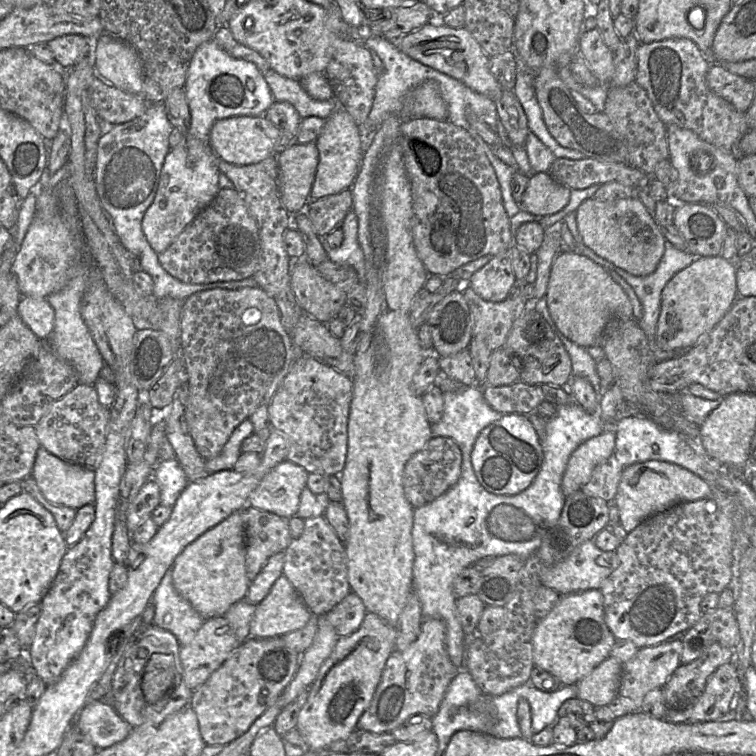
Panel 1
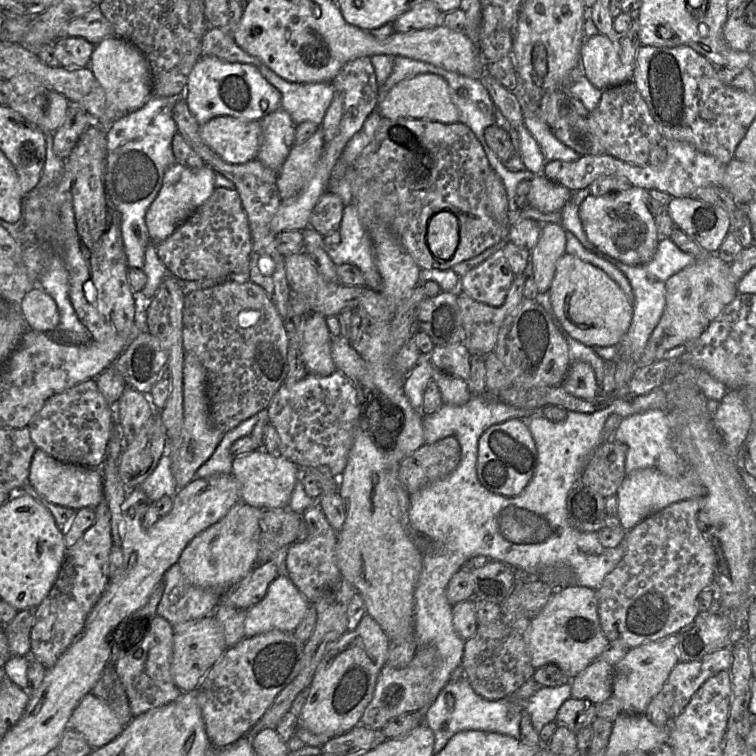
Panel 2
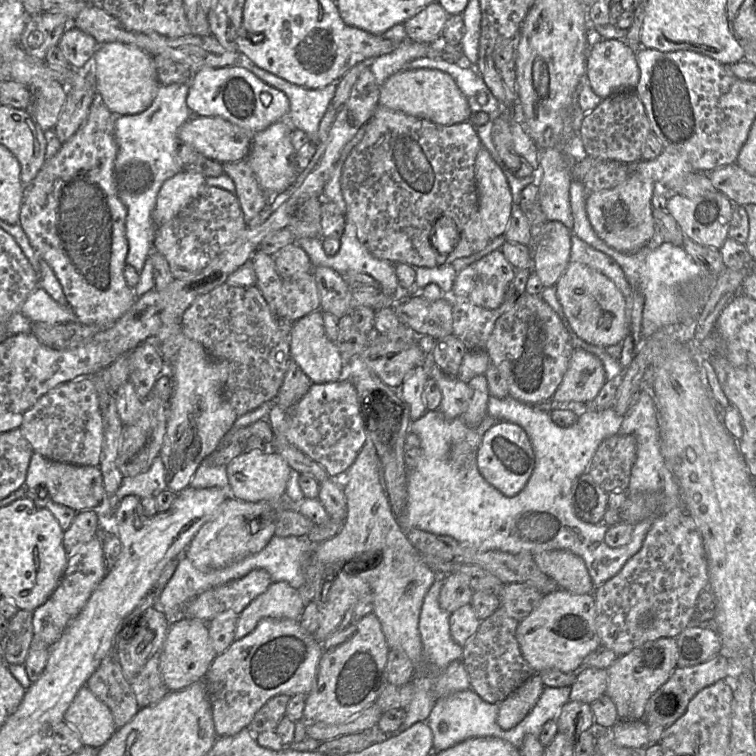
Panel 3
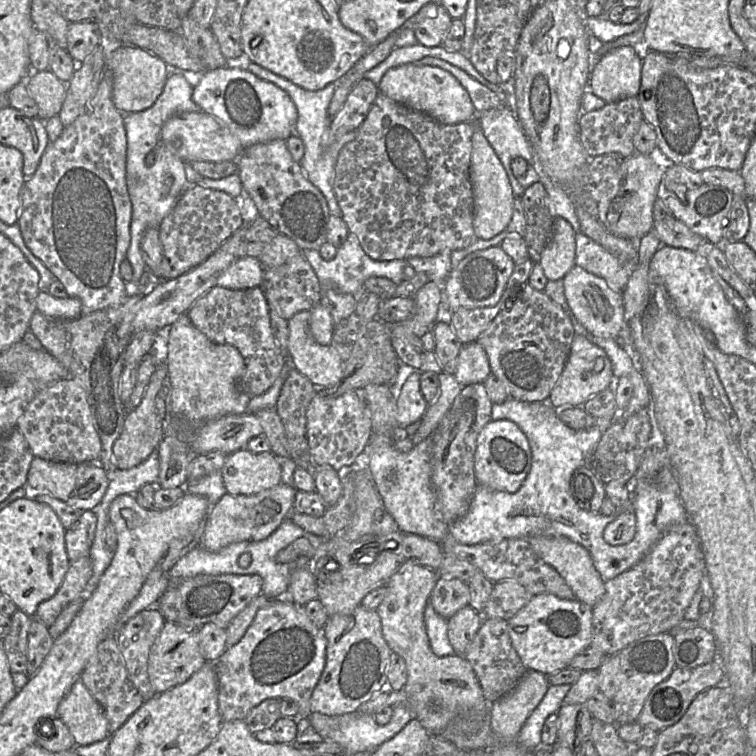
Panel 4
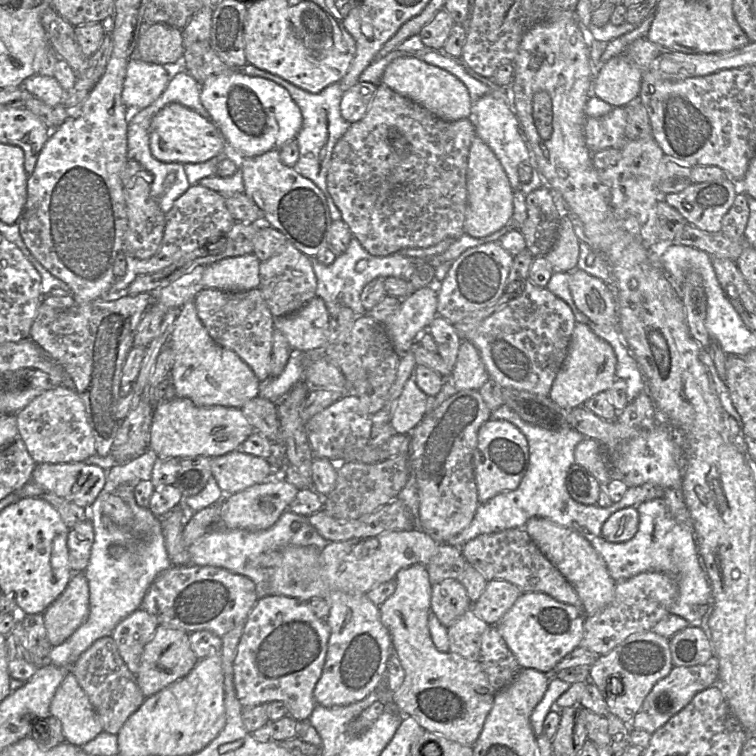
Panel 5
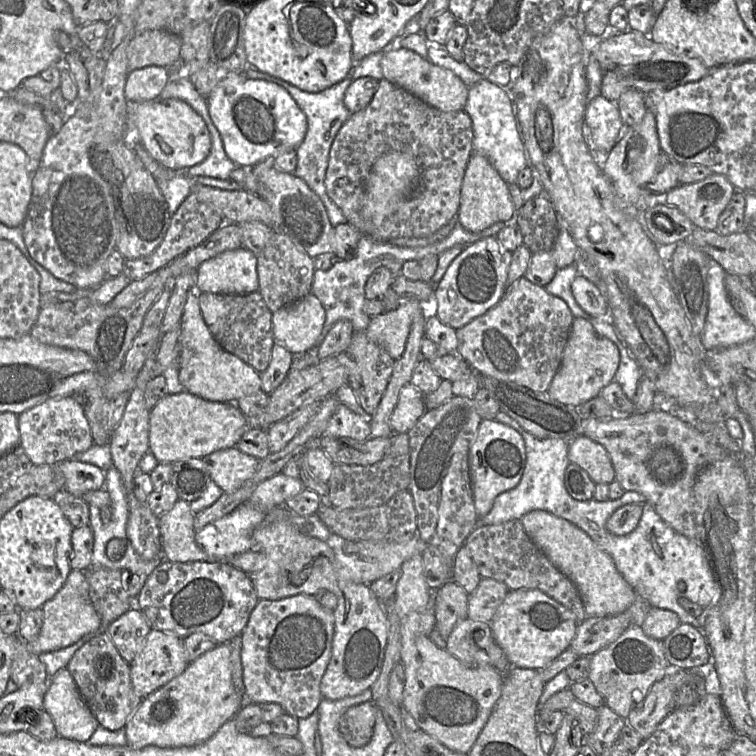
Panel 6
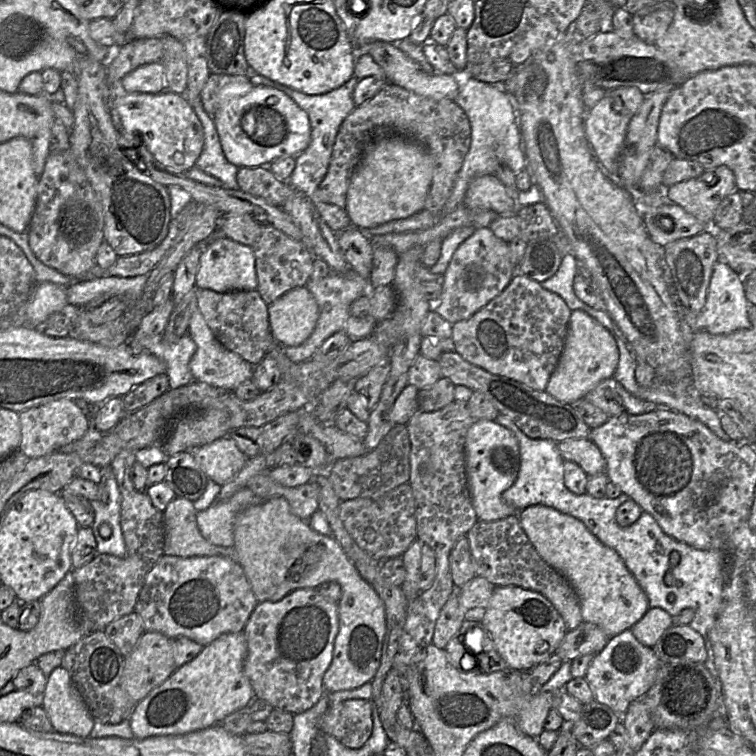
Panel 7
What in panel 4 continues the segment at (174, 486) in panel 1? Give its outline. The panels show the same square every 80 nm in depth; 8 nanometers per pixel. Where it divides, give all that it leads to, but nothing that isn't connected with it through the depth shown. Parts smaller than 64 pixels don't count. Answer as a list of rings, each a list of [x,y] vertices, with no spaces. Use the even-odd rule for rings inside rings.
[[[156,450],[146,460],[133,468],[127,470],[117,468],[107,473],[109,484],[103,496],[105,499],[102,509],[104,511],[108,509],[108,522],[110,521],[109,508],[112,501],[123,494],[135,495],[146,484],[157,486],[159,468],[159,454]]]

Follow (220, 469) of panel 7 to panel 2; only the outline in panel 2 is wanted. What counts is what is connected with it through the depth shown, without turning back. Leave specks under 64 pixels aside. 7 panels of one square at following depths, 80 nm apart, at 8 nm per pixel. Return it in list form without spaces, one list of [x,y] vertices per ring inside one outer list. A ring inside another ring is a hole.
[[[256,449],[233,458],[231,475],[239,484],[240,501],[260,509],[288,508],[301,468],[282,455]]]

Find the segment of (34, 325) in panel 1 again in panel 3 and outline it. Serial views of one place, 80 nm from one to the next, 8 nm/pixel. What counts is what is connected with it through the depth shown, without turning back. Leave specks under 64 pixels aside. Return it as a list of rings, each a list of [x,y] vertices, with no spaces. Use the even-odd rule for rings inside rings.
[[[37,287],[24,302],[20,313],[32,323],[63,324],[77,321],[70,306],[58,304],[44,289]]]

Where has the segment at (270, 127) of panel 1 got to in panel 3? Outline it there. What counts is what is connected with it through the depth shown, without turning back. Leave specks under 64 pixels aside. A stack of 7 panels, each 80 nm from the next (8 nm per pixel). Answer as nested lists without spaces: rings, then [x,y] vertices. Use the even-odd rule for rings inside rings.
[[[192,115],[178,132],[180,143],[219,163],[245,160],[253,134],[222,117]]]

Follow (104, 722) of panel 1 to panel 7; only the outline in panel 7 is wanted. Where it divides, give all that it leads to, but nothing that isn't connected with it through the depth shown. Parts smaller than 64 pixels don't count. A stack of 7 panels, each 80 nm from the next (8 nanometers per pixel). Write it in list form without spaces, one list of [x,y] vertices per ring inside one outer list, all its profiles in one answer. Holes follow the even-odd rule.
[[[58,666],[47,677],[42,706],[53,730],[79,737],[90,735],[95,719],[65,668]]]

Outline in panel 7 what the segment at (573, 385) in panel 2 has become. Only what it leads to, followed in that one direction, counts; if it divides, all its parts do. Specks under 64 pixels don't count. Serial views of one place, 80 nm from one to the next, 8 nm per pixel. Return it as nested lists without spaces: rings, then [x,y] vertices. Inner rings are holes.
[[[582,310],[571,312],[565,346],[546,392],[554,398],[574,404],[596,388],[603,380],[614,377],[619,363],[619,349],[610,332]]]

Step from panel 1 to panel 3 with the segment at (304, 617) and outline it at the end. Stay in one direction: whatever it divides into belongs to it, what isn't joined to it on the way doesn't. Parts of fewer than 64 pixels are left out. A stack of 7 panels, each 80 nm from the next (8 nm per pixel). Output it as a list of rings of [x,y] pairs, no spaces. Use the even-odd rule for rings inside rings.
[[[272,582],[267,590],[256,597],[239,615],[234,638],[239,640],[251,633],[264,618],[299,620],[305,602],[300,592],[286,582]]]

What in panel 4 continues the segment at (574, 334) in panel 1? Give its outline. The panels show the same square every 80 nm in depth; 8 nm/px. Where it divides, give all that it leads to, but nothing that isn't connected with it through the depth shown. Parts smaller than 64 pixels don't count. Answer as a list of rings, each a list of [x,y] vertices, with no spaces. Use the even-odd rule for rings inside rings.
[[[578,265],[564,276],[563,282],[566,300],[584,328],[596,337],[617,339],[625,327],[623,293],[613,289],[605,279]]]

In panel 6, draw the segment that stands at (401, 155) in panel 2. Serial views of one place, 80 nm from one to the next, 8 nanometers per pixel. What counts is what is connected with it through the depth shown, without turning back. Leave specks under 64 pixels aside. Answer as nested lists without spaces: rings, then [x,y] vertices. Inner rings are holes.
[[[382,79],[370,103],[362,110],[350,114],[339,129],[330,148],[328,168],[324,179],[327,195],[343,212],[347,223],[361,235],[376,241],[388,242],[396,238],[429,236],[446,225],[460,209],[461,190],[467,165],[473,154],[474,130],[472,119],[465,110],[441,111],[430,106],[407,90]],[[388,151],[407,151],[418,162],[420,177],[412,196],[380,224],[363,216],[366,183],[376,160]]]

